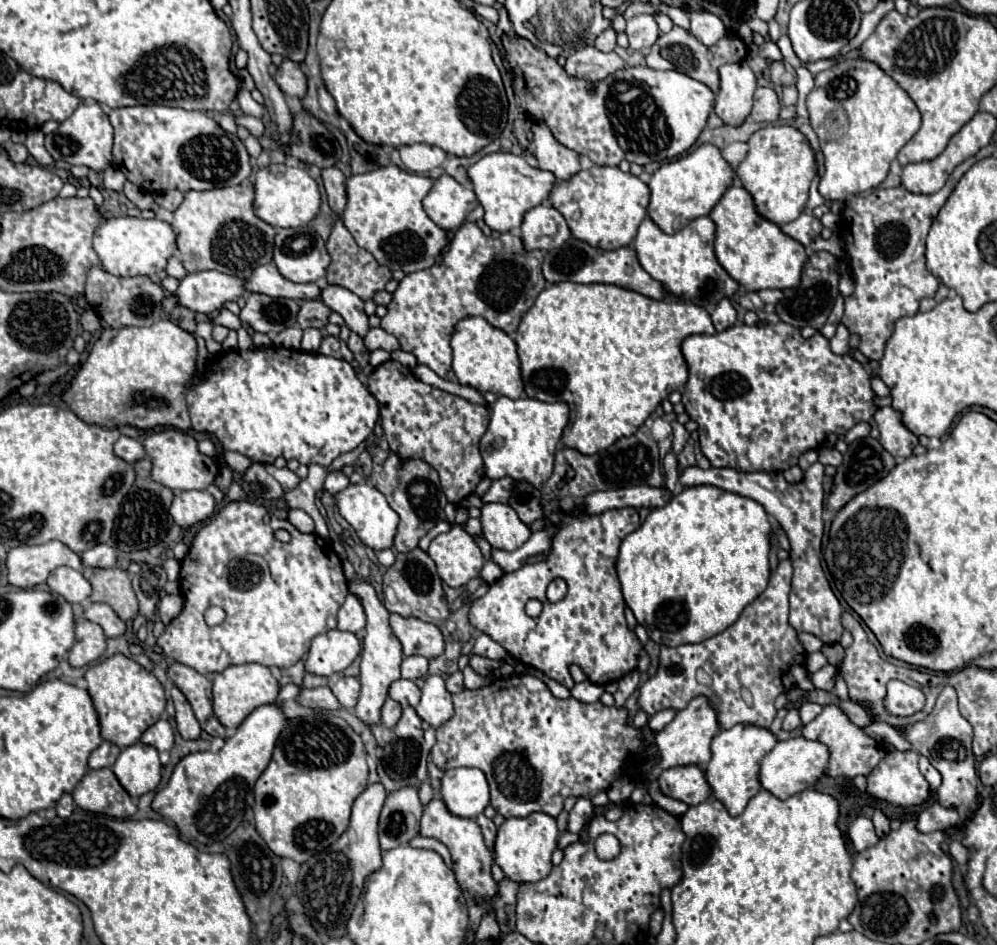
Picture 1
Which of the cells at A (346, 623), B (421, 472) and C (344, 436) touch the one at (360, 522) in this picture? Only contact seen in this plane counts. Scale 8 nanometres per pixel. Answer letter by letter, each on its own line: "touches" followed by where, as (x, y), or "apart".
A: apart
B: touches (390, 508)
C: apart

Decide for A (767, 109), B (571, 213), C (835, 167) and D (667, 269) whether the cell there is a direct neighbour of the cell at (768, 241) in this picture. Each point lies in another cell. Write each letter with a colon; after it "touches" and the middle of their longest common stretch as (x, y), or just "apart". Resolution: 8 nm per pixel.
A: apart
B: apart
C: apart
D: touches (716, 255)

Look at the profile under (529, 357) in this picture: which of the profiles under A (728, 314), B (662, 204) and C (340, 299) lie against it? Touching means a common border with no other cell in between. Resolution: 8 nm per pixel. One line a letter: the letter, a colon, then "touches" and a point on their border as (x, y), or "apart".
A: touches (712, 321)
B: apart
C: apart

